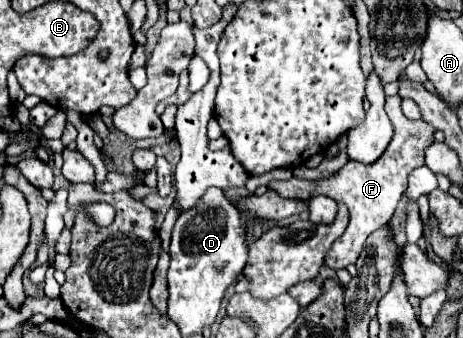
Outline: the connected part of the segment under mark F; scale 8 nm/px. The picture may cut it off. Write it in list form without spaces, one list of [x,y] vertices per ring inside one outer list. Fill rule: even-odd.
[[[400,96],[386,98],[386,112],[394,127],[394,138],[388,144],[388,148],[384,150],[384,154],[380,156],[380,160],[376,160],[374,164],[366,166],[366,164],[350,160],[344,168],[340,168],[338,172],[334,172],[332,176],[328,176],[324,180],[314,182],[314,180],[304,180],[304,178],[292,176],[290,180],[272,180],[268,184],[270,190],[274,190],[278,196],[284,196],[284,198],[308,200],[312,194],[324,194],[324,196],[330,196],[348,206],[350,224],[348,224],[346,232],[332,244],[330,252],[326,254],[326,266],[330,266],[332,270],[342,270],[350,264],[356,264],[366,238],[376,228],[382,228],[390,222],[400,196],[408,188],[410,172],[416,170],[418,166],[424,166],[424,148],[434,142],[434,138],[432,138],[434,128],[430,124],[426,124],[424,120],[418,120],[418,122],[408,120],[404,116],[400,104],[402,104]]]

